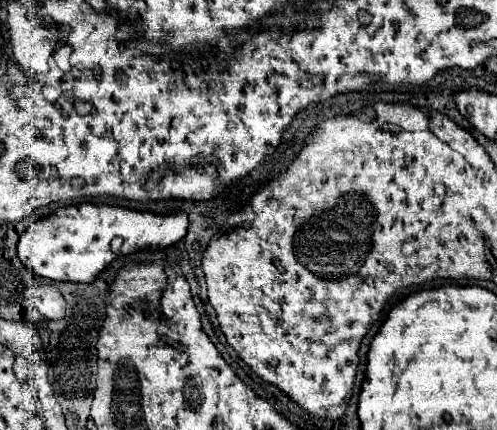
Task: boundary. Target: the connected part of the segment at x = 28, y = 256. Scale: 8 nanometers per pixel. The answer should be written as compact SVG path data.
M70 205L60 207L54 215L36 221L18 241L18 257L40 277L58 283L92 283L115 259L110 251L110 241L116 237L124 239L122 257L136 251L158 251L166 249L184 239L188 229L186 213L154 215L138 213L116 205Z

